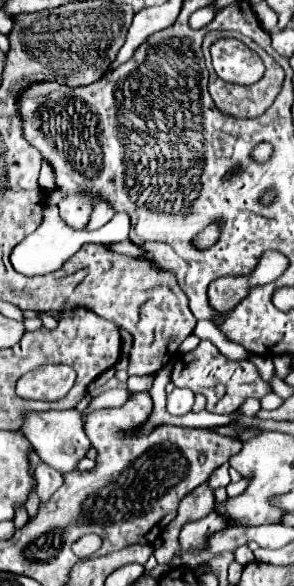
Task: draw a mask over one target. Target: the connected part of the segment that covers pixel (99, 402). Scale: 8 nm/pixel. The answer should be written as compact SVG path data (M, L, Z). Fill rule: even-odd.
M116 387L116 389L108 389L108 391L100 393L100 395L90 403L90 407L85 410L84 422L90 411L100 409L100 407L120 407L122 403L126 403L126 397L128 397L128 395L130 395L130 391L128 391L126 387Z

